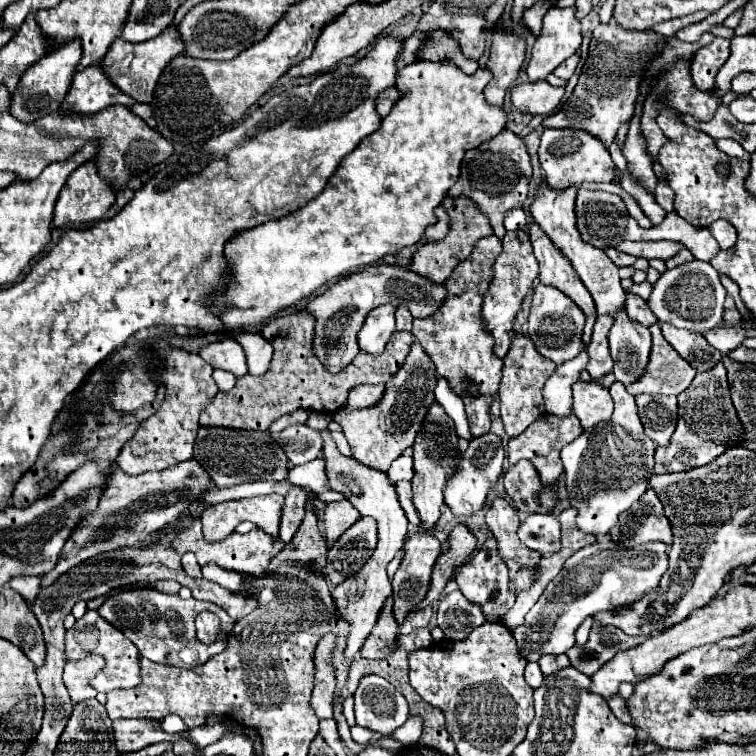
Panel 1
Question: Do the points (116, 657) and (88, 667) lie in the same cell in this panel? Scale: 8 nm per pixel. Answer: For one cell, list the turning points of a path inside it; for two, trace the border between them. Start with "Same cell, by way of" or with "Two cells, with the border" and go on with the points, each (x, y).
Two cells, with the border (83, 658), (88, 657), (89, 654), (100, 654), (106, 660), (105, 669), (101, 670), (100, 674), (97, 674), (92, 679), (92, 685), (94, 686)

